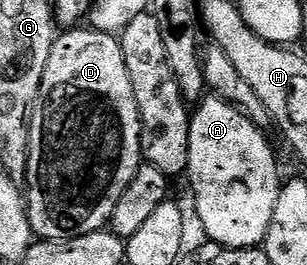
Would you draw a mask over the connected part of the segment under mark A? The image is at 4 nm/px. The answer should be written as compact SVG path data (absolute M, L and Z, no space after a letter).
M204 97L190 115L190 149L188 150L188 171L192 175L192 191L196 194L196 215L204 226L207 238L211 242L219 243L222 247L255 247L259 248L264 242L266 233L270 229L270 221L274 217L274 205L278 205L282 178L280 171L276 168L276 155L268 144L268 139L263 135L257 124L251 123L236 107L232 107L226 101L215 97Z

